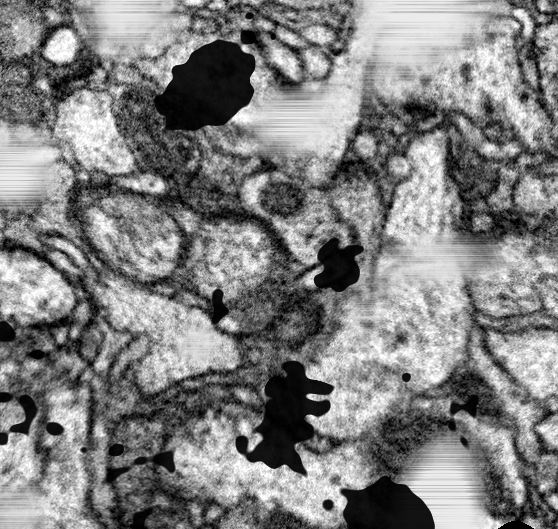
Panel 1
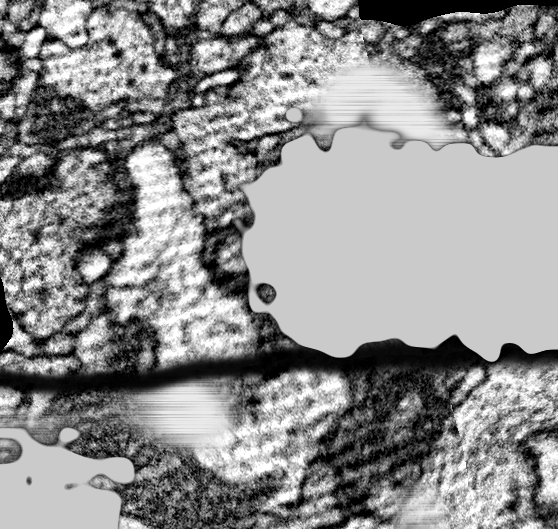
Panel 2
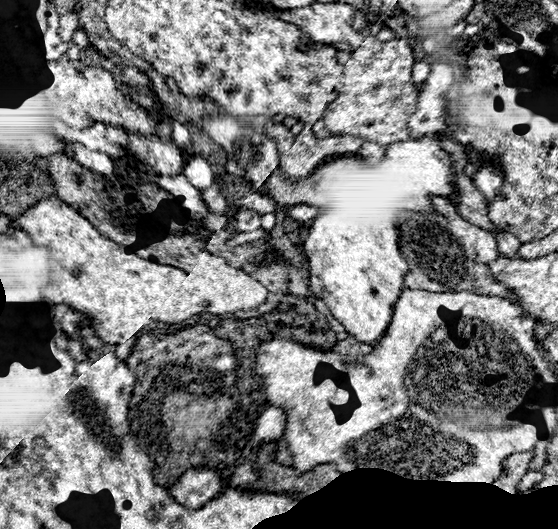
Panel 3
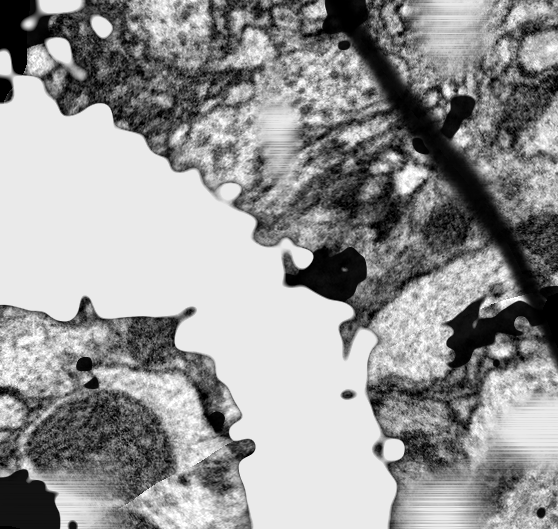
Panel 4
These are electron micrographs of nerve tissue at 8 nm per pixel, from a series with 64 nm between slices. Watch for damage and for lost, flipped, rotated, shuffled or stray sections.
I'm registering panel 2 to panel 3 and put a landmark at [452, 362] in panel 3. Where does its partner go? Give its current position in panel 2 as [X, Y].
[129, 410]

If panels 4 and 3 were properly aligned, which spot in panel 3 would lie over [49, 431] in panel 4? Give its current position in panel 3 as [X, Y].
[519, 365]

